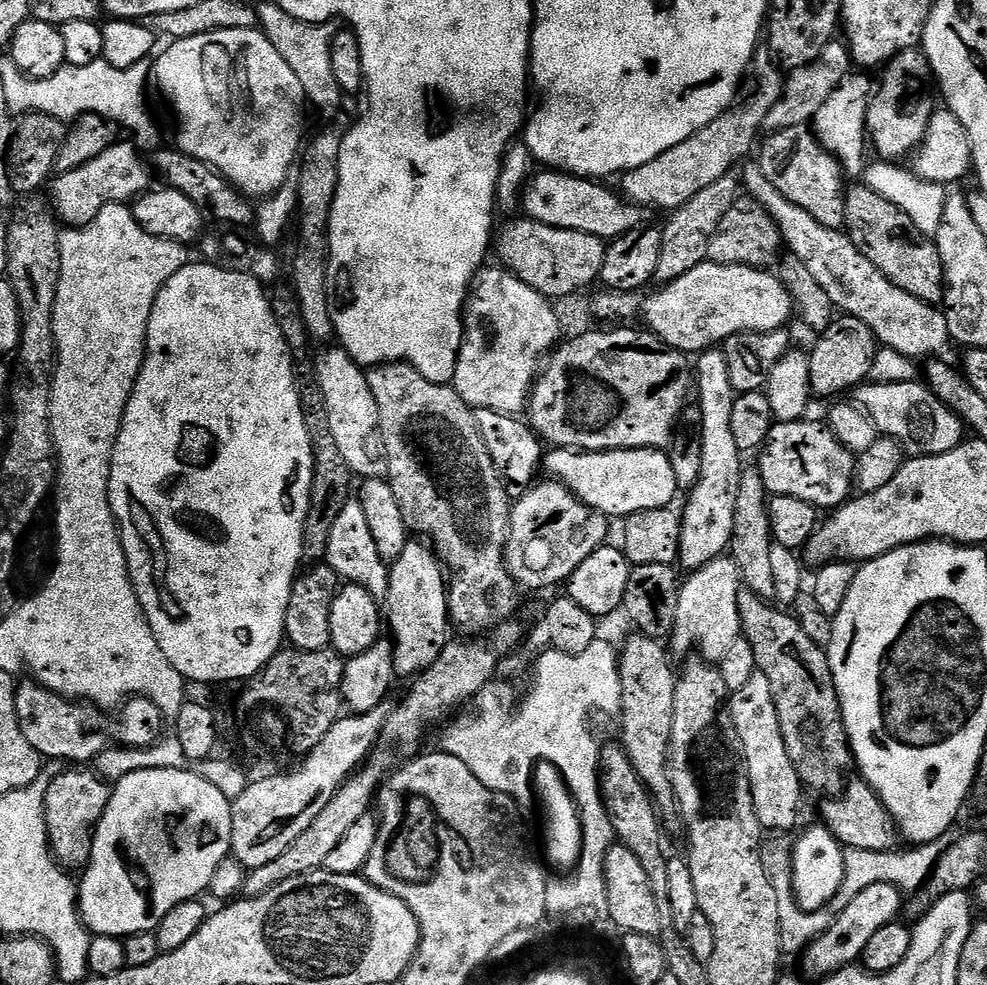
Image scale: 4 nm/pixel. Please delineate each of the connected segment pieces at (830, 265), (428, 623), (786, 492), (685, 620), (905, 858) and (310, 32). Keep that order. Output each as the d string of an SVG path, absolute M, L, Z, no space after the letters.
M745 163L741 170L741 187L747 197L758 201L774 218L787 251L802 258L814 282L818 282L818 286L822 286L822 290L830 294L833 306L841 313L866 322L877 341L883 347L898 350L898 354L913 358L932 358L943 353L940 351L950 344L950 337L946 318L939 307L914 298L906 294L906 290L890 283L886 274L882 274L882 270L878 270L878 266L874 266L874 262L870 262L870 258L866 258L866 254L862 254L841 229L822 226L813 215L806 213L800 206L794 206L780 194L771 185L770 179L766 178L766 174L762 173L759 163Z
M409 539L398 559L391 561L386 624L392 627L390 639L394 645L396 671L401 677L412 678L429 668L450 643L446 572L439 555L423 539Z
M812 418L773 423L768 440L758 452L758 457L760 456L758 471L764 489L772 496L793 496L816 505L817 509L835 510L840 505L848 503L853 495L857 457L838 440L831 428L820 424L815 424Z
M723 554L716 556L710 562L706 562L701 568L691 573L689 580L685 579L680 586L680 601L678 602L678 614L676 626L672 629L670 644L673 649L684 652L687 648L696 648L701 657L709 662L719 662L722 654L734 646L736 640L741 639L740 615L738 614L738 594L742 590L740 571L731 555Z
M951 831L944 832L938 839L929 844L919 846L905 847L905 852L893 850L883 852L882 850L854 850L853 848L844 848L844 877L842 886L834 898L816 912L807 912L796 905L796 895L792 893L792 848L789 841L784 838L772 838L776 840L765 839L763 841L760 853L762 862L766 866L766 874L774 886L774 894L778 894L778 918L780 919L780 951L803 953L809 944L828 929L836 921L836 916L862 894L862 890L867 890L870 886L876 886L878 882L893 884L904 894L916 894L927 885L928 878L936 868L940 856L952 844L954 839Z
M275 2L262 5L260 12L258 8L258 24L274 50L278 50L278 54L282 54L282 58L286 58L286 63L294 69L294 74L298 74L307 103L328 116L334 115L342 99L338 82L334 82L334 69L330 66L330 46L337 29L331 23L307 24L298 18L290 18L290 14L286 14L286 10Z

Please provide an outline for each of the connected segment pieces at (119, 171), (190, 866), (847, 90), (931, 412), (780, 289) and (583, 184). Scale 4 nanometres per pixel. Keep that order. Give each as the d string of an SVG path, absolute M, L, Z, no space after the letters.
M123 142L112 144L106 150L102 150L98 158L90 158L90 162L77 168L68 168L64 170L64 173L61 171L51 181L50 208L58 217L61 225L70 228L86 228L90 222L94 222L102 206L107 204L131 205L136 197L149 191L153 183L151 180L154 180L153 173L146 160L136 153L135 146L137 145L132 144L123 144Z
M147 768L138 770L123 776L121 780L115 781L112 788L112 796L108 799L106 810L102 818L96 824L96 831L92 834L92 853L86 867L83 869L84 881L81 879L78 884L78 907L84 921L84 927L89 933L98 936L119 936L127 938L139 932L155 932L157 926L178 906L187 900L194 900L203 897L209 891L211 880L215 871L224 859L230 856L232 851L232 801L218 790L206 778L202 778L199 771L188 768Z
M852 72L841 82L830 97L816 112L812 129L819 138L820 145L841 163L841 167L851 179L859 179L866 167L864 154L868 151L866 106L874 87L871 77L862 72Z
M865 382L855 389L855 403L870 417L881 437L895 440L905 453L912 456L937 456L954 450L966 439L966 425L951 408L947 408L927 383Z
M705 262L686 270L680 278L667 281L657 292L649 291L644 300L644 320L647 331L667 347L677 348L685 354L699 354L706 348L719 345L739 332L775 332L794 316L794 301L788 287L777 273L745 264L713 264Z
M540 171L528 180L522 192L522 212L527 219L546 226L558 226L562 230L582 230L582 234L594 234L605 242L617 240L622 234L645 223L645 209L639 204L633 204L619 191L611 192L604 185L607 183L572 176L569 172Z

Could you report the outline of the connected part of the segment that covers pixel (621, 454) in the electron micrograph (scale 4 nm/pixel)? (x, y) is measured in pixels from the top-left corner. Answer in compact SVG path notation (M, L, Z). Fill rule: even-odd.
M556 448L545 455L542 468L545 473L548 471L547 475L549 477L559 480L561 484L567 484L573 494L579 497L581 503L588 504L591 508L595 509L596 512L602 512L609 518L615 518L615 516L620 516L619 518L627 518L634 515L638 510L666 508L673 503L672 499L678 495L674 476L674 466L670 462L668 452L659 448L615 448L612 452L586 452L583 450L575 452L566 448Z

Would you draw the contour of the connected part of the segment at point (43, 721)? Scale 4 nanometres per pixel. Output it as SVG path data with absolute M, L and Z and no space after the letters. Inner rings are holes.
M35 682L21 683L16 689L16 709L18 722L22 726L22 734L26 734L26 742L40 752L41 757L52 760L72 760L68 762L95 761L100 753L109 747L108 739L112 736L112 724L107 720L105 713L95 704L87 702L73 702L71 699L58 696L48 688L41 688Z

